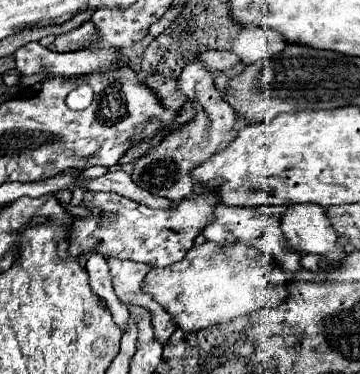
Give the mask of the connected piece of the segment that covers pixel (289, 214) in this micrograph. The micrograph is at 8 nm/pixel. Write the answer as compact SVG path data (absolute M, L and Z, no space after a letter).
M296 203L288 205L280 219L280 229L300 253L318 253L326 257L330 265L338 267L344 259L342 247L336 243L338 235L330 225L330 219L324 207L314 203Z

